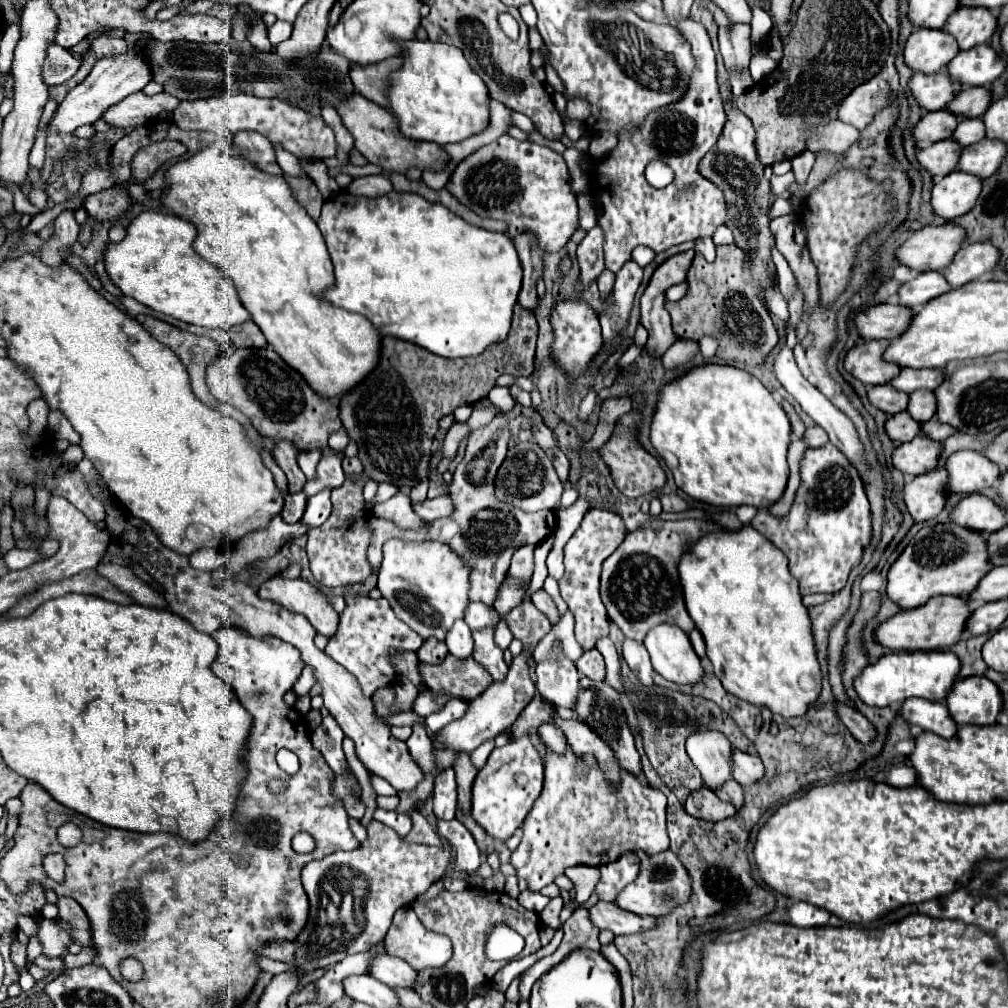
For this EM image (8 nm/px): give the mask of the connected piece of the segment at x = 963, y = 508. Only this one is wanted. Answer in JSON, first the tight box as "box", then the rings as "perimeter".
{"box":[950,494,1006,532],"perimeter":[[[984,494],[964,496],[956,508],[950,512],[950,520],[962,528],[976,532],[996,532],[1006,526],[1006,510],[1002,510],[994,500]]]}

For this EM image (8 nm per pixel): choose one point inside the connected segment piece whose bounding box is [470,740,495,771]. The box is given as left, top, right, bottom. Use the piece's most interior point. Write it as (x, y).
(479, 756)

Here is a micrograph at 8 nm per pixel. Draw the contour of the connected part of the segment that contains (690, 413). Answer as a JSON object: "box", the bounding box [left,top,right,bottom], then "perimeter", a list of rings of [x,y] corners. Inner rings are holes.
{"box":[650,364,788,508],"perimeter":[[[702,364],[664,384],[650,424],[650,442],[674,474],[676,486],[696,500],[722,508],[742,504],[760,508],[782,496],[788,482],[788,434],[788,416],[770,390],[756,376],[728,364]]]}

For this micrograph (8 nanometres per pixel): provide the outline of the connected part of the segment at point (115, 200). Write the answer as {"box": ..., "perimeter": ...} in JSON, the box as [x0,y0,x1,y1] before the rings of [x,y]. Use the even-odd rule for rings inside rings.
{"box":[84,186,128,220],"perimeter":[[[116,186],[110,190],[102,190],[98,194],[90,194],[84,202],[84,208],[96,220],[118,218],[128,206],[128,190],[124,186]]]}

